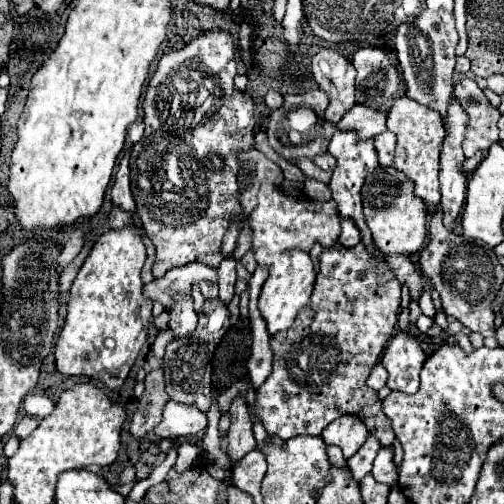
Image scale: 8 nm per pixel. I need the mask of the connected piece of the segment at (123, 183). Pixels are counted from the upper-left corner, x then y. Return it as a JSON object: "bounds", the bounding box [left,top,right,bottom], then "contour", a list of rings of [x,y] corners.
{"bounds":[112,151,134,211],"contour":[[[130,151],[124,153],[120,165],[118,165],[118,173],[116,173],[116,181],[112,185],[112,203],[122,207],[124,211],[134,211],[134,199],[130,193],[130,167],[128,167],[128,159],[130,159]]]}

